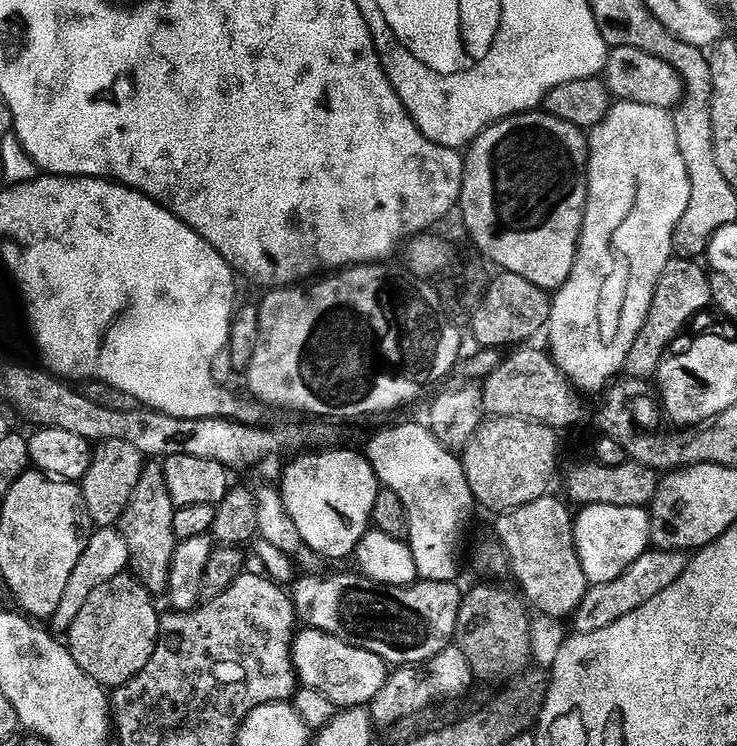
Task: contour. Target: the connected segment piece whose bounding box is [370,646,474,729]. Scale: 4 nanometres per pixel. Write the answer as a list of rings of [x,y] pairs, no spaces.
[[[454,646],[442,650],[425,664],[400,666],[389,675],[386,686],[374,694],[370,705],[372,722],[377,729],[392,728],[399,720],[407,716],[416,716],[427,710],[431,704],[444,704],[463,692],[468,692],[474,685],[474,677],[466,658]]]

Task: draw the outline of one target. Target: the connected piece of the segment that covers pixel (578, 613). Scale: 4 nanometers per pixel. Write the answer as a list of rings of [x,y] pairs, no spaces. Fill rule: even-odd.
[[[644,552],[642,558],[638,558],[638,562],[634,562],[634,566],[627,568],[621,576],[614,578],[614,582],[593,584],[589,587],[574,613],[575,631],[579,634],[594,634],[594,630],[606,630],[606,626],[614,626],[618,618],[632,617],[634,610],[646,606],[650,598],[674,586],[674,582],[678,582],[678,578],[682,578],[682,574],[688,569],[688,562],[689,557],[683,552]]]

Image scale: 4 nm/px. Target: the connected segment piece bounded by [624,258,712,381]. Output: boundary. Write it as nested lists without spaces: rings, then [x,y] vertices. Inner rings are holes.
[[[673,258],[666,266],[666,270],[662,270],[662,278],[658,278],[658,286],[654,290],[654,302],[650,306],[650,314],[624,363],[624,372],[632,375],[633,381],[651,381],[659,372],[660,364],[666,359],[666,353],[669,351],[667,348],[671,346],[672,339],[704,307],[712,304],[712,281],[709,273],[707,271],[704,273],[698,265],[696,260]]]

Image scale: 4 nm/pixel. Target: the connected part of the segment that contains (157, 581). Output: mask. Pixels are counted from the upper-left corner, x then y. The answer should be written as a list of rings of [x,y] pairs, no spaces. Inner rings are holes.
[[[160,462],[145,463],[138,478],[136,492],[128,509],[122,514],[118,530],[124,535],[129,550],[128,568],[143,588],[153,598],[160,598],[167,593],[170,582],[172,559],[176,553],[177,538],[174,534],[174,514],[176,503],[166,490],[164,465]]]

